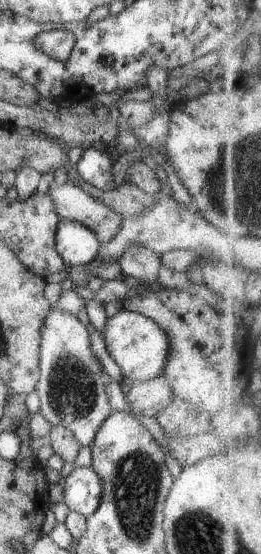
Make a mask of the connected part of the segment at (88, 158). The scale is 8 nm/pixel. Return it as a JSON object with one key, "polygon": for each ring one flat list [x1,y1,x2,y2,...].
{"polygon":[[95,144,84,146,84,153,76,164,78,176,102,191,111,191,116,187,112,175,112,158]]}

